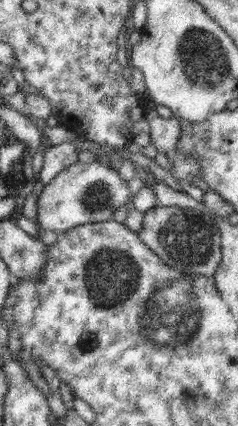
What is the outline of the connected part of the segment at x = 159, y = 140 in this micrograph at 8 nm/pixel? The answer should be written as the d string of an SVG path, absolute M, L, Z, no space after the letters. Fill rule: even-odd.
M156 104L147 109L145 118L150 125L150 136L152 146L161 153L170 153L176 149L178 137L181 133L181 119L175 116L162 118L157 114Z

